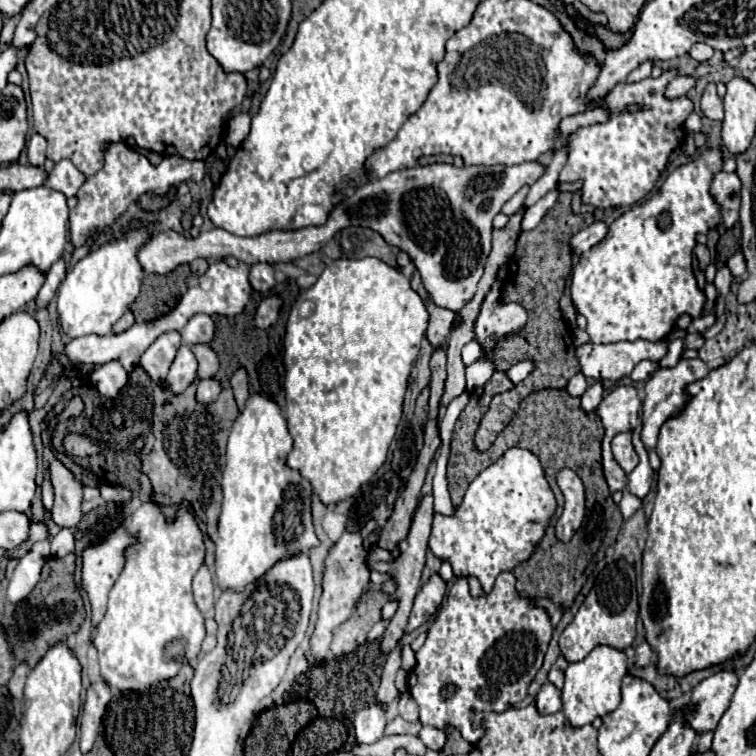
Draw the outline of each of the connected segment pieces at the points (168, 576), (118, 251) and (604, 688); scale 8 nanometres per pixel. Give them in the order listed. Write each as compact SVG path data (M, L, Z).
M152 501L142 503L130 521L130 531L138 535L138 545L128 547L126 567L108 595L108 609L98 625L94 647L98 651L100 677L118 691L144 691L158 681L168 681L178 675L184 659L198 655L198 645L204 641L204 617L192 597L192 577L204 563L204 541L194 521L194 515L180 507L174 523L166 523L160 507Z
M134 225L132 231L126 231L122 239L114 243L100 245L80 259L58 287L58 315L60 327L68 337L84 335L108 335L112 325L128 311L130 303L138 297L142 285L142 267L136 259L138 247L146 245L152 235L152 227Z
M598 645L582 661L570 663L562 687L564 701L562 711L568 723L574 727L582 727L586 723L592 723L596 717L604 717L606 713L614 711L620 705L620 683L626 673L628 673L626 653L608 645Z

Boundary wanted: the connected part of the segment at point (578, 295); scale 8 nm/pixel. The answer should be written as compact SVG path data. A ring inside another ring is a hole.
M708 149L704 151L696 161L690 161L682 167L678 167L674 173L668 175L668 179L662 183L662 187L658 189L656 195L652 195L648 201L644 201L642 205L634 205L632 209L628 209L626 213L622 213L608 229L608 235L594 247L590 247L588 251L582 253L578 265L574 267L574 273L572 273L572 285L570 285L570 291L572 291L572 301L574 301L574 307L588 319L588 335L590 335L590 341L592 343L616 343L616 341L636 341L636 339L646 339L646 341L660 341L660 339L666 339L672 329L676 327L676 321L682 317L682 315L690 315L692 319L700 317L704 313L704 307L706 307L706 295L704 291L698 287L696 283L696 277L694 277L694 269L692 269L692 257L694 257L694 247L696 247L696 233L706 233L710 227L714 227L716 223L720 223L720 209L714 201L714 197L710 195L710 181L712 181L712 175L716 171L722 169L722 153L718 149Z

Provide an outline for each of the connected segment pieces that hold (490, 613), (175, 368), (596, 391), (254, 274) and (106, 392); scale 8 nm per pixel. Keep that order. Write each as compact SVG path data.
M500 573L494 589L482 599L470 599L468 583L458 577L452 583L446 603L440 607L434 625L428 631L424 647L416 653L416 667L408 675L410 695L420 707L420 721L444 727L446 723L460 729L468 743L476 743L484 735L482 727L472 727L472 711L506 711L528 695L528 685L542 667L544 653L552 637L552 625L544 609L532 607L528 599L522 599L514 589L514 575Z
M182 345L172 367L170 367L170 373L164 381L164 385L174 393L174 395L180 395L180 391L186 391L196 379L196 369L198 369L198 363L196 363L196 357L192 355L192 351Z
M594 383L592 387L588 387L588 391L580 397L580 407L582 407L582 411L586 411L586 413L592 413L592 411L596 411L596 407L600 405L600 401L602 401L602 385L600 383Z
M256 263L256 265L252 265L248 279L250 279L252 289L260 291L260 293L270 291L274 287L274 283L276 283L274 281L274 269L268 263Z
M110 361L92 371L92 383L100 391L100 395L108 399L116 399L122 387L128 383L128 371L118 361Z

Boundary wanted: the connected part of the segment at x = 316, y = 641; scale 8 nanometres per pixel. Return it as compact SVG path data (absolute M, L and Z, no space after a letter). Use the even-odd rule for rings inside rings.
M368 521L362 527L360 533L344 533L342 539L328 553L328 559L326 559L328 569L324 573L324 583L322 583L324 593L320 597L318 623L316 623L316 631L314 631L312 639L310 639L310 653L316 655L316 657L324 657L328 653L330 641L332 641L332 631L352 615L352 611L354 611L354 607L356 607L362 591L370 583L370 569L364 563L366 549L362 547L362 541L372 531L376 531L376 523L374 521Z

